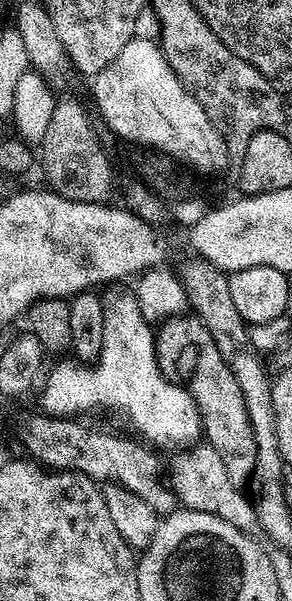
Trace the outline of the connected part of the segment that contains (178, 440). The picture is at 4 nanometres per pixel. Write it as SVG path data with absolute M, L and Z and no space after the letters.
M125 286L106 287L101 296L103 350L99 358L92 366L73 358L59 361L50 370L49 377L48 372L44 377L41 404L45 408L42 409L50 416L77 418L82 415L80 412L89 412L92 408L110 408L138 432L136 435L142 441L158 449L188 449L203 436L199 410L188 388L167 380L162 374L157 364L154 329L140 313L134 293L121 287Z

